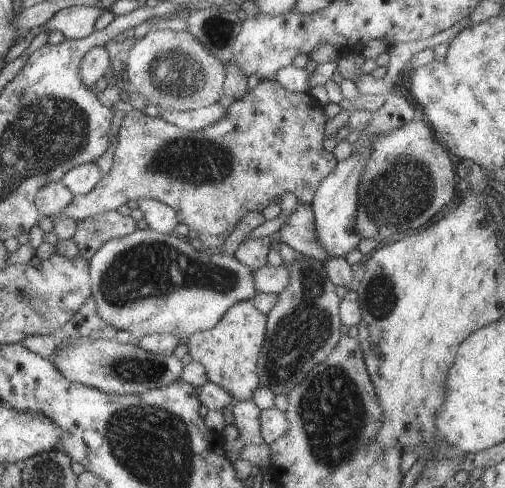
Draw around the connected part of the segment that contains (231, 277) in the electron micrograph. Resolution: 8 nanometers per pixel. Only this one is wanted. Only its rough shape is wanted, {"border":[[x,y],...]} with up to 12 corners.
{"border":[[152,229],[90,259],[105,325],[185,342],[257,292],[217,249]]}

